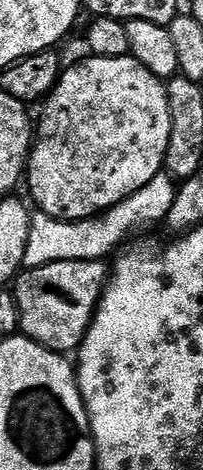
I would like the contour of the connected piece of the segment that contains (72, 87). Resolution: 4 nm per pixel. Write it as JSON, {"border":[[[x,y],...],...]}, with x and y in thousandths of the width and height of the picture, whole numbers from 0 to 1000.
{"border":[[[433,117],[429,128],[369,136],[350,147],[315,151],[271,177],[271,189],[232,206],[207,223],[212,249],[182,255],[182,270],[163,281],[163,304],[133,334],[123,360],[123,391],[153,398],[153,417],[172,423],[167,440],[197,451],[241,455],[286,468],[433,468],[448,460],[478,460],[527,443],[576,438],[635,413],[695,404],[714,387],[788,372],[823,347],[823,313],[833,311],[833,217],[823,215],[823,181],[783,164],[759,162],[695,132],[675,132],[660,119],[601,119],[596,123],[498,123],[493,119]]]}

